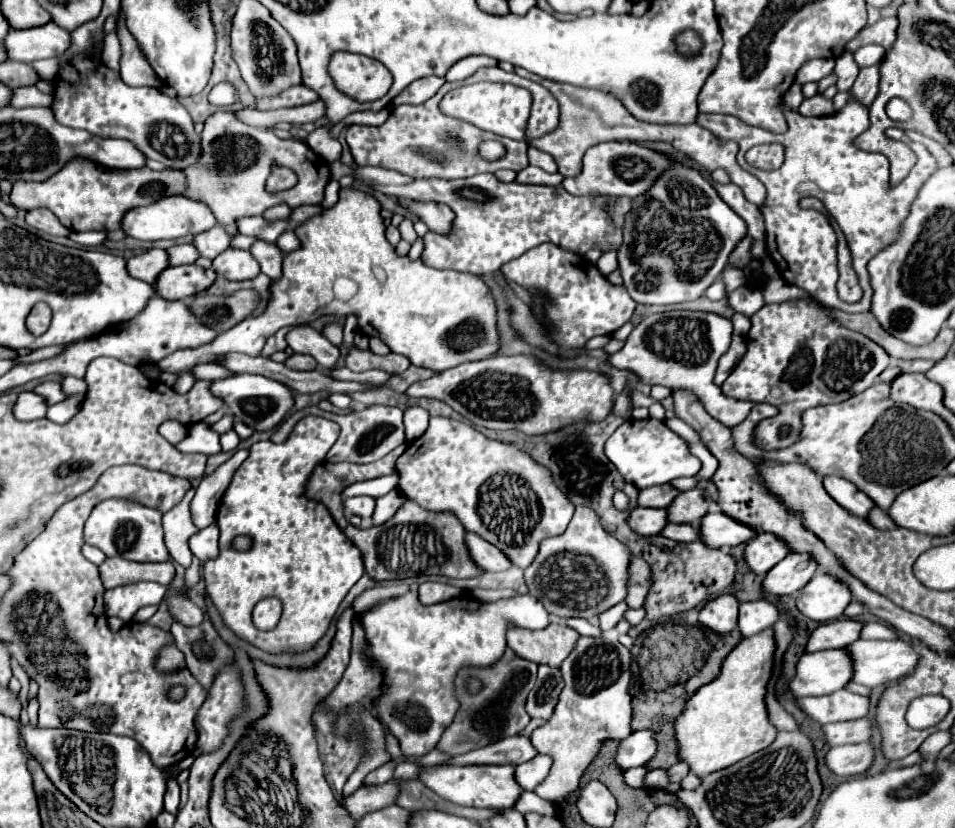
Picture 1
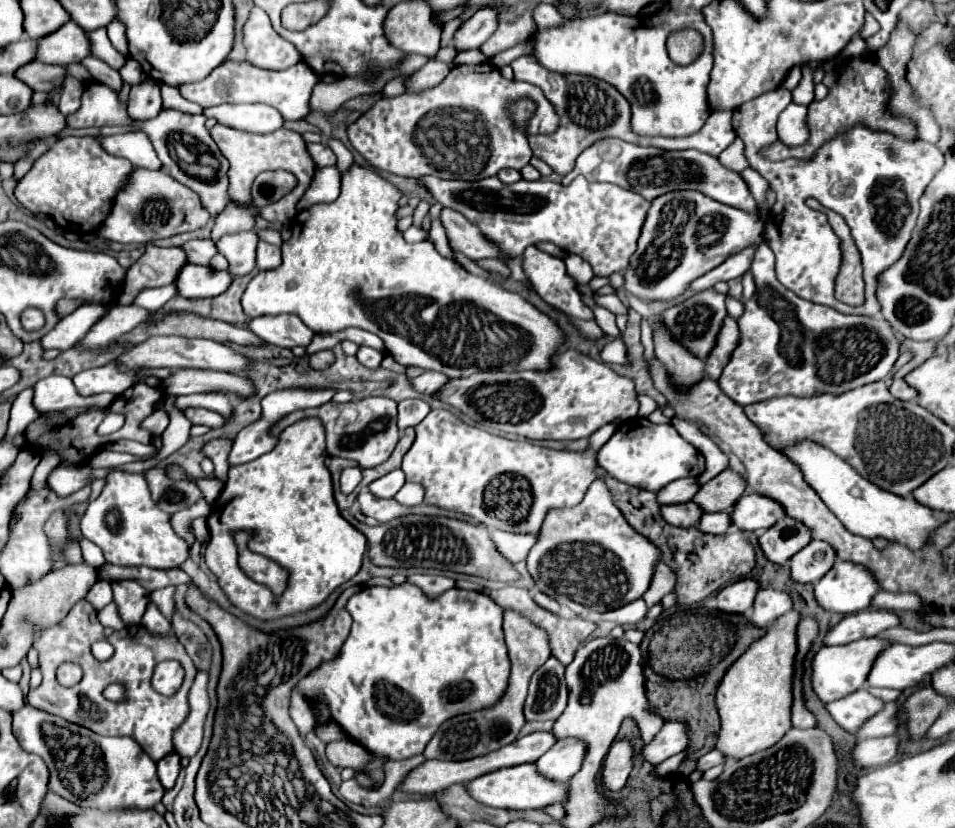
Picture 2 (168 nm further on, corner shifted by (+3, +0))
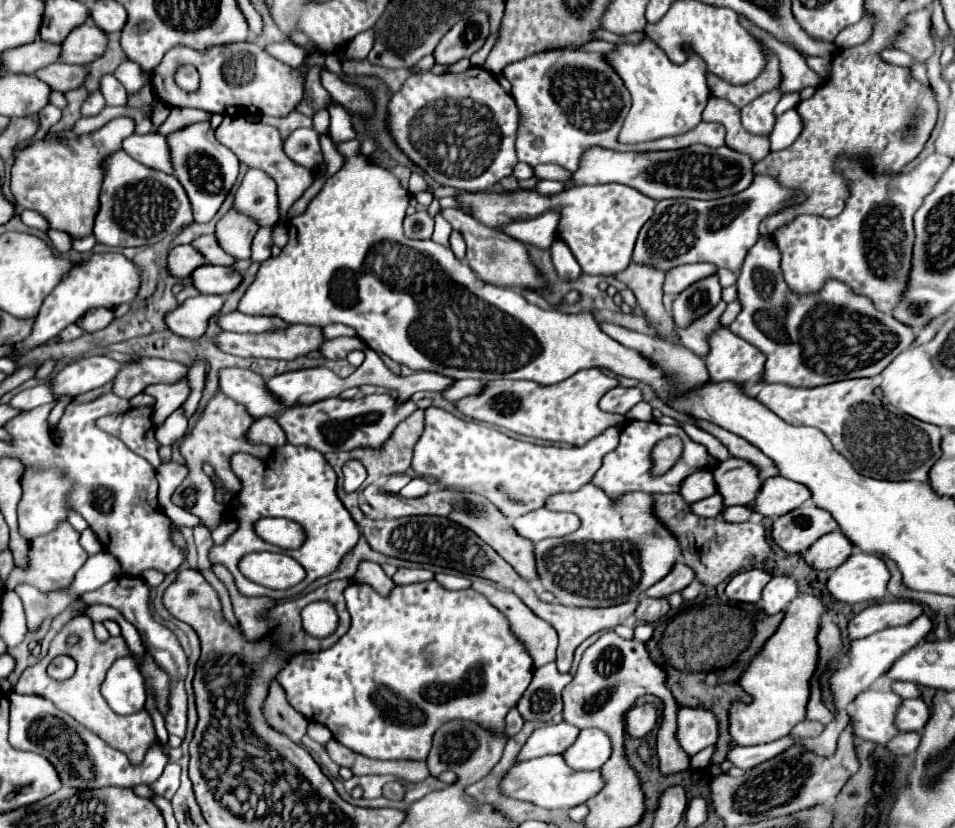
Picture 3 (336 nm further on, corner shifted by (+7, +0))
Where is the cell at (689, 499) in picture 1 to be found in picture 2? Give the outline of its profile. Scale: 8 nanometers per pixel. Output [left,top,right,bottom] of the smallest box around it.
[694,467,748,513]

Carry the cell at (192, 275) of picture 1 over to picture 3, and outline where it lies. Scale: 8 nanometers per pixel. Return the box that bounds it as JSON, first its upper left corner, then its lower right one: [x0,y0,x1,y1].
[192,265,242,295]

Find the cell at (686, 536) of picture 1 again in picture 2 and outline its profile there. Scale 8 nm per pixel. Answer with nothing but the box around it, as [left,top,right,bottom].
[698,513,732,533]

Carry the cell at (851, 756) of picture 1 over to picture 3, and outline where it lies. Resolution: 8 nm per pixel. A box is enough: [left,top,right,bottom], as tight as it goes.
[886,733,920,755]

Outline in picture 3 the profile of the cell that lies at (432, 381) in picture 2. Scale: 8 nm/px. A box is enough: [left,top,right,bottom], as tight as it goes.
[442,379,482,403]

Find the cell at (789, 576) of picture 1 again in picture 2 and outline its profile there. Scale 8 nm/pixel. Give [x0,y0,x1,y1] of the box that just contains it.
[790,541,836,583]

